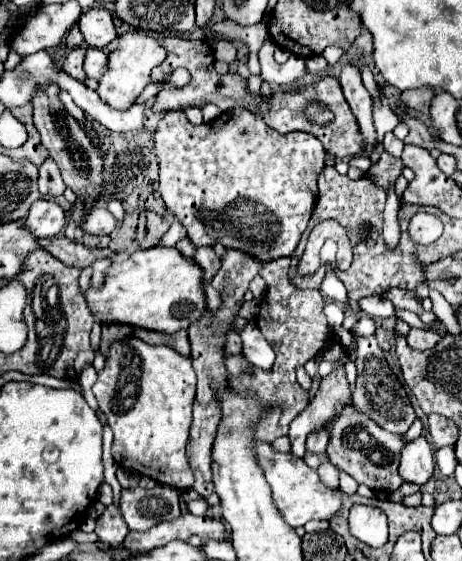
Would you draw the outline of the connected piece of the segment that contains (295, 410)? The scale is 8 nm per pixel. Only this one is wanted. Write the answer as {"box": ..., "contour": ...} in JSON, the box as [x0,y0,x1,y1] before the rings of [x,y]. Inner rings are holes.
{"box":[225,259,331,443],"contour":[[[275,259],[271,263],[265,263],[261,269],[261,277],[267,283],[267,293],[261,301],[259,315],[257,315],[257,327],[261,329],[267,343],[277,353],[273,371],[261,371],[257,367],[251,367],[243,355],[233,355],[225,359],[225,365],[229,369],[229,383],[233,391],[239,391],[243,395],[255,395],[263,407],[271,405],[273,411],[263,411],[263,417],[257,425],[257,439],[265,443],[273,443],[277,437],[287,435],[289,423],[309,405],[309,391],[301,389],[301,385],[295,379],[295,367],[301,363],[307,363],[309,359],[317,357],[317,353],[323,349],[323,343],[331,337],[329,325],[323,313],[325,299],[321,295],[315,295],[313,289],[299,289],[295,287],[289,277],[289,259]],[[245,367],[251,367],[253,373],[243,373]]]}

